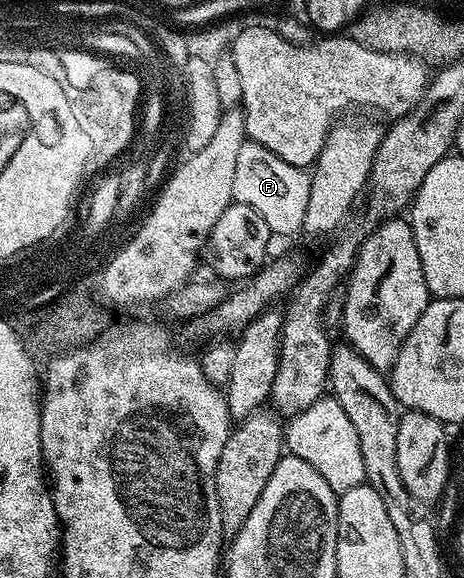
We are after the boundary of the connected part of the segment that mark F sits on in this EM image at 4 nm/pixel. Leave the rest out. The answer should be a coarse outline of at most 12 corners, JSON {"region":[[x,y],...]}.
{"region":[[259,143],[236,156],[233,202],[271,236],[302,231],[310,177]]}

